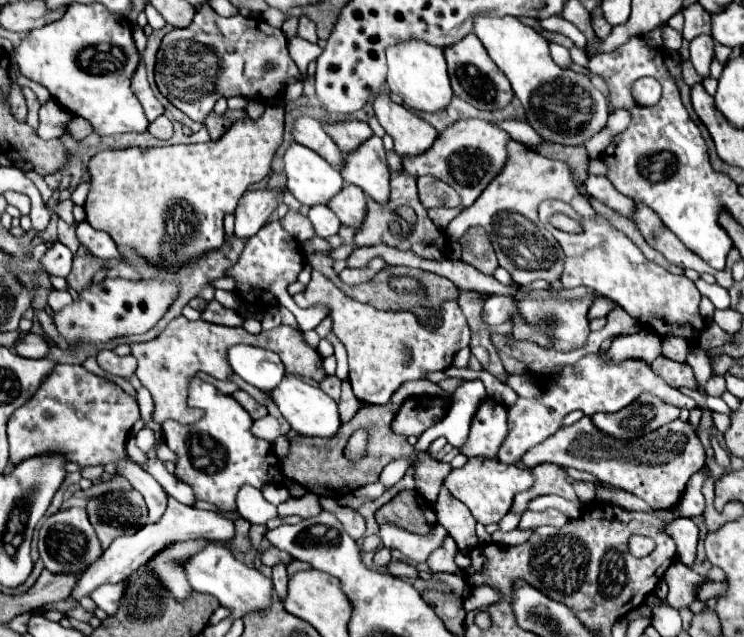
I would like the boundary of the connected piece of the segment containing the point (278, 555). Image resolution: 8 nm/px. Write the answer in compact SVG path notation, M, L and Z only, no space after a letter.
M268 547L268 549L264 549L260 557L262 557L262 563L268 565L268 567L272 567L272 565L276 565L276 563L288 563L288 561L292 559L288 553L284 553L284 551L276 549L276 547Z

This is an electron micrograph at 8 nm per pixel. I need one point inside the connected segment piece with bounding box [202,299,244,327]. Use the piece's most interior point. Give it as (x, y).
(214, 313)

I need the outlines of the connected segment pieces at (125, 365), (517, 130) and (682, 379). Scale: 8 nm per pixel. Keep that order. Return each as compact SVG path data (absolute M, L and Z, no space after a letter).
M100 351L98 353L98 365L104 371L112 373L112 375L118 375L118 377L128 379L128 377L132 377L132 373L136 369L136 359L132 355L120 357L114 351Z
M500 121L496 125L500 129L504 129L514 141L518 141L526 147L538 147L542 143L542 137L538 137L536 131L526 121Z
M660 355L660 357L656 357L656 361L652 361L652 369L662 379L666 379L672 387L690 387L690 389L696 389L696 377L694 377L692 367L688 363L682 365L682 363L670 361L664 355Z

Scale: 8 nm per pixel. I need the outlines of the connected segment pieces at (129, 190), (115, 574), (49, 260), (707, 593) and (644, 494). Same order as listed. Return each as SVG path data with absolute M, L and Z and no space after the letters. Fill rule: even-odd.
M266 101L266 111L258 119L244 119L216 141L200 145L166 145L158 149L124 149L98 151L88 163L90 191L84 203L86 221L100 231L106 231L114 243L134 247L142 257L156 265L180 267L186 261L200 257L224 243L224 215L234 213L240 197L270 173L270 161L282 143L284 131L284 101Z
M170 499L164 517L156 525L148 525L148 527L142 527L134 535L122 535L122 537L114 539L112 545L102 553L102 557L88 571L84 571L84 575L78 581L76 589L72 591L70 599L76 601L80 597L86 597L92 589L96 589L96 587L100 587L104 583L120 583L120 581L124 581L138 567L146 565L156 553L164 551L166 547L170 547L170 545L174 545L178 541L188 541L188 539L230 541L234 535L236 535L234 519L230 519L230 517L226 517L222 513L212 513L212 511L202 511L202 509L196 509L196 507L186 507L186 505L180 505L178 501Z
M60 241L54 243L52 249L46 251L46 255L42 257L42 267L46 273L58 275L58 277L66 277L72 269L72 253L66 245L62 245Z
M708 581L704 583L700 589L696 589L696 599L698 601L708 601L710 597L718 597L726 591L726 583L718 583L718 581Z
M582 417L578 423L570 427L560 427L548 441L528 449L522 455L522 465L532 469L540 463L556 463L560 467L574 467L580 471L588 471L596 475L602 483L624 489L640 499L644 499L652 509L672 509L678 505L688 479L698 473L706 463L706 451L688 421L674 419L672 423L634 439L630 443L620 441L602 433L590 417ZM668 449L680 449L668 461Z

